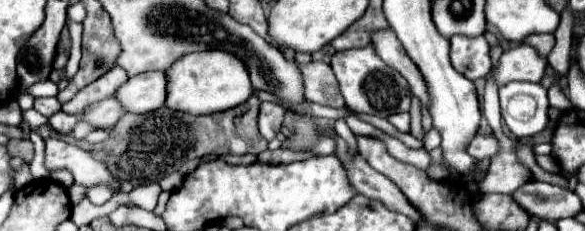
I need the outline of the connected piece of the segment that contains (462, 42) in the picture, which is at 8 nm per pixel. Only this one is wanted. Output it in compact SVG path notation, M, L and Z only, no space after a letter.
M484 36L450 38L450 62L452 66L470 80L488 76L490 72L490 46Z

